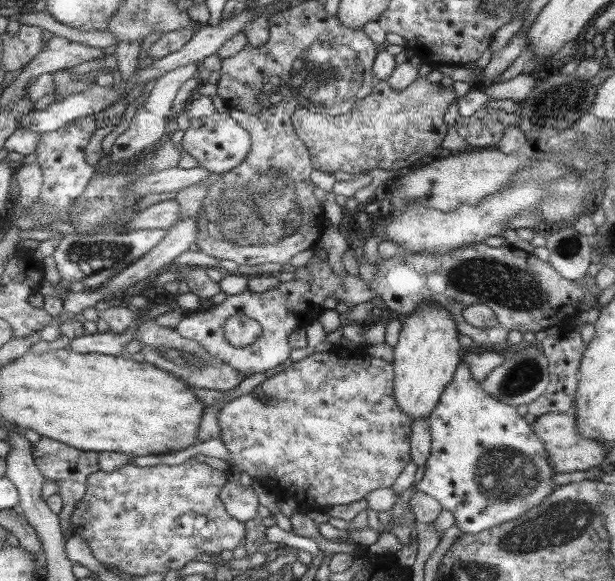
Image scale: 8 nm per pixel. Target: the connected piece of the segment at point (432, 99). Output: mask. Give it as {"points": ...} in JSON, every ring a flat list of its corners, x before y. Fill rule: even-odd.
{"points":[[426,76,403,91,395,91,388,80,383,80,346,113,328,116,298,107,293,115,303,143,311,147,315,168,322,173,342,171,357,176,374,169,395,172,418,165,437,152,447,133,445,114,455,98,454,87,432,83]]}

